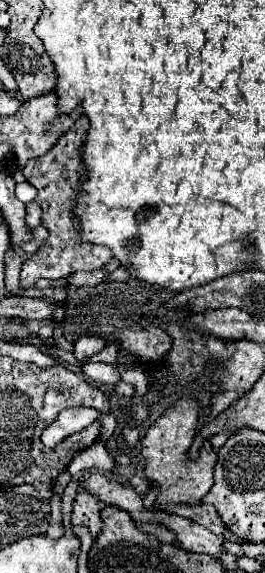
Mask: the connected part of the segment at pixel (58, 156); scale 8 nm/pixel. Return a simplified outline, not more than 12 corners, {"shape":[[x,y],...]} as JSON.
{"shape":[[82,115],[24,177],[38,189],[50,237],[22,265],[20,285],[110,263],[82,241],[76,199],[88,181]]}

